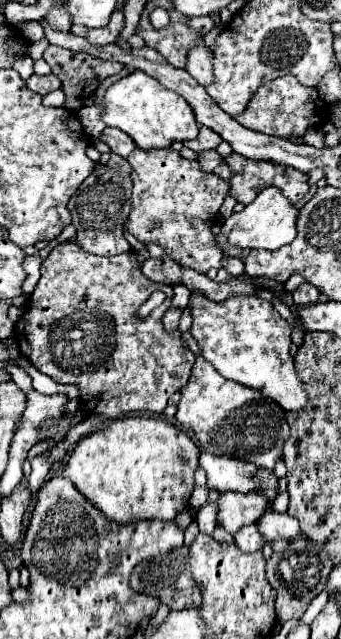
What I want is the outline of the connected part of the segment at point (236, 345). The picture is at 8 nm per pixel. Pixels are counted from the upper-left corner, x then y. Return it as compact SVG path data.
M258 296L228 298L224 302L196 298L192 300L192 318L190 332L202 348L202 356L224 378L260 390L284 410L302 410L308 406L308 394L304 394L304 384L294 370L294 358L290 354L292 326L272 302Z

